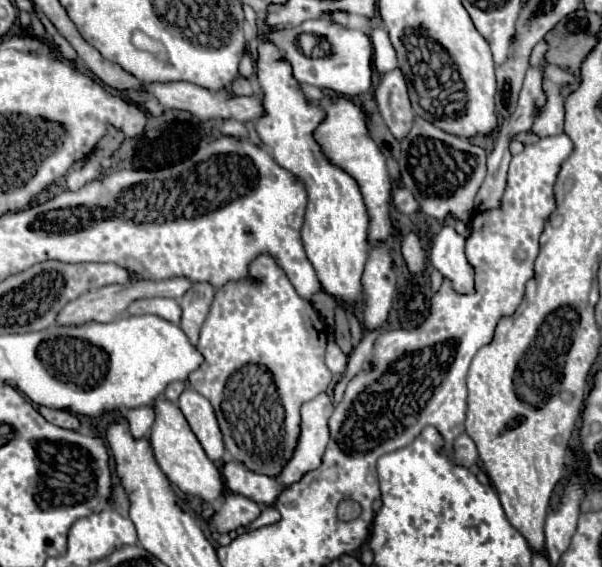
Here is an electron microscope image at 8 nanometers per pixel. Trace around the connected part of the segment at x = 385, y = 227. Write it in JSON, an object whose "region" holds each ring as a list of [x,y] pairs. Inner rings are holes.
{"region":[[[329,97],[319,103],[323,111],[327,113],[327,119],[317,127],[315,139],[323,147],[323,153],[339,167],[343,167],[361,187],[371,225],[369,225],[369,239],[371,241],[385,241],[391,239],[395,233],[395,227],[389,217],[389,203],[391,203],[391,181],[385,165],[385,157],[375,145],[375,141],[367,135],[365,127],[365,115],[363,111],[353,105],[345,97]]]}

